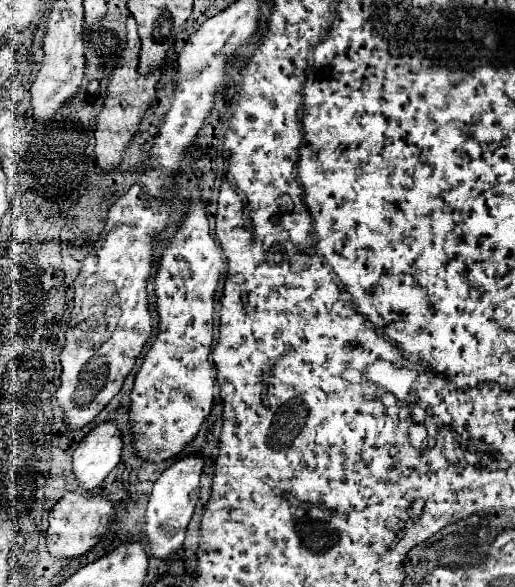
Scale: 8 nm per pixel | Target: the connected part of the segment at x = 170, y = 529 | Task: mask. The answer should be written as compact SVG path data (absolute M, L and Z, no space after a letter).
M187 456L183 460L177 460L171 464L155 482L153 494L147 504L145 512L145 536L149 544L149 556L157 560L165 560L169 554L179 550L179 546L185 540L187 524L193 516L195 504L199 500L199 478L203 470L203 458L199 456Z

